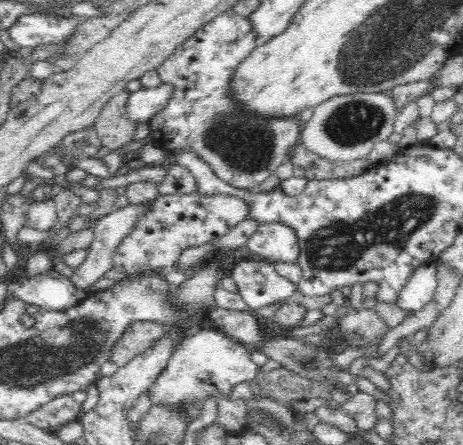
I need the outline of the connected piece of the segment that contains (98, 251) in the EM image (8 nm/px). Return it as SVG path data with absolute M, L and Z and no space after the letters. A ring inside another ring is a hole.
M153 201L149 203L139 203L139 205L133 205L130 203L109 215L103 216L97 221L94 229L94 238L92 244L88 247L88 254L85 261L77 268L77 272L70 277L71 283L77 287L77 289L87 289L94 283L97 283L109 269L113 268L113 256L115 255L117 246L127 237L131 230L134 228L136 221L152 206Z

